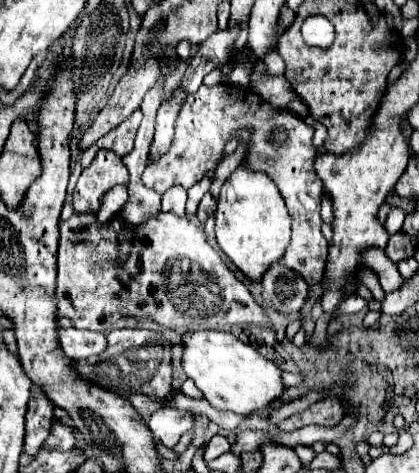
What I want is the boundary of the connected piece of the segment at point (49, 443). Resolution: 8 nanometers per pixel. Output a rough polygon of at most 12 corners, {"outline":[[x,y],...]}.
{"outline":[[62,422],[52,426],[42,446],[70,450],[76,438],[70,426]]}

